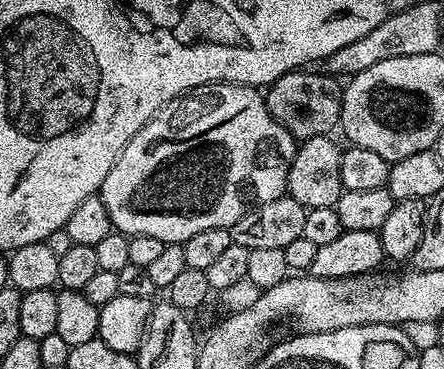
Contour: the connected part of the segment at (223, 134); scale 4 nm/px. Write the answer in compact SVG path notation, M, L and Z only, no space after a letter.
M230 83L202 85L196 89L190 89L182 97L176 97L170 105L150 117L145 123L145 127L141 127L141 131L137 131L137 135L133 135L133 139L129 139L129 143L119 152L119 157L111 165L109 175L105 175L105 183L101 190L105 211L109 211L109 219L118 232L132 237L153 235L153 239L161 239L164 245L177 245L188 241L192 235L197 235L197 231L206 231L209 227L230 229L233 223L237 223L237 219L241 219L241 215L245 215L256 205L269 203L286 194L287 176L296 148L297 139L285 126L277 123L273 119L273 115L269 115L264 94L256 86Z

